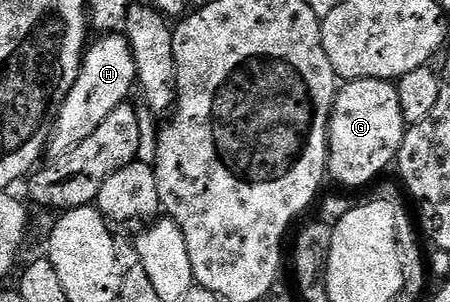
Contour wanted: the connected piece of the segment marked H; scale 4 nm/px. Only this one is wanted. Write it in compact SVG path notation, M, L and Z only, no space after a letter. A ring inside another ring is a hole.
M119 32L104 34L96 39L86 47L77 80L73 88L69 88L69 96L65 96L59 115L55 117L51 141L47 143L45 151L48 159L54 160L73 152L73 148L93 136L113 108L121 108L121 104L132 97L131 90L133 94L136 89L135 61L130 42Z

